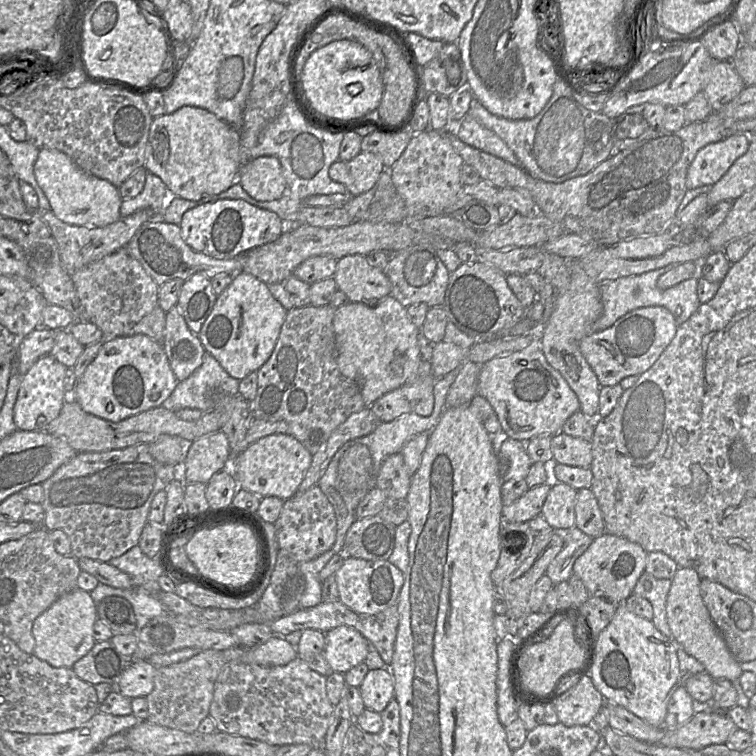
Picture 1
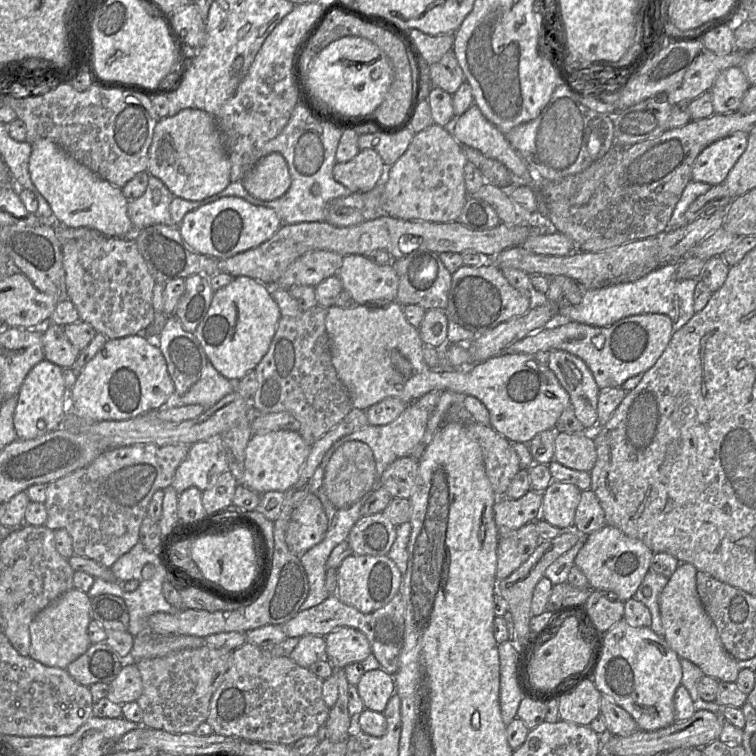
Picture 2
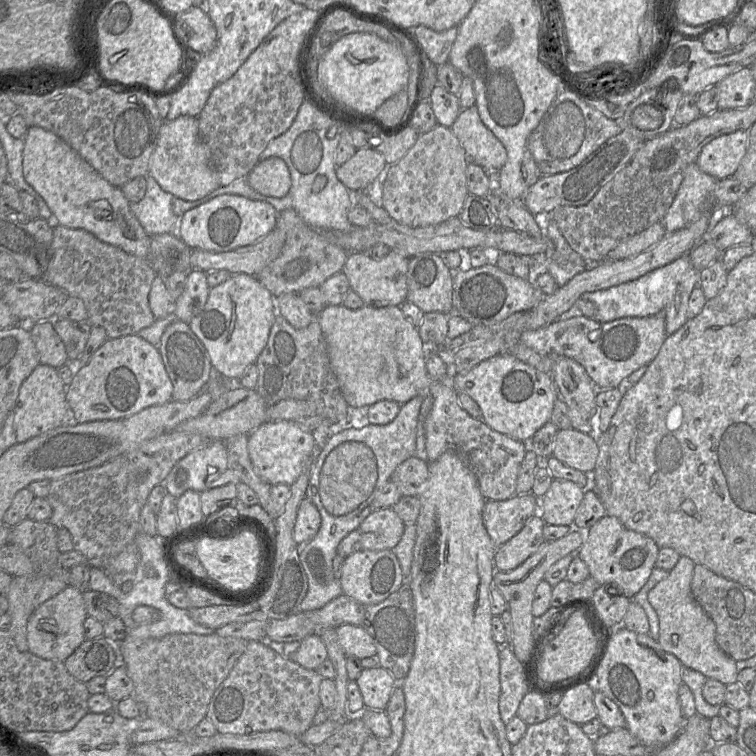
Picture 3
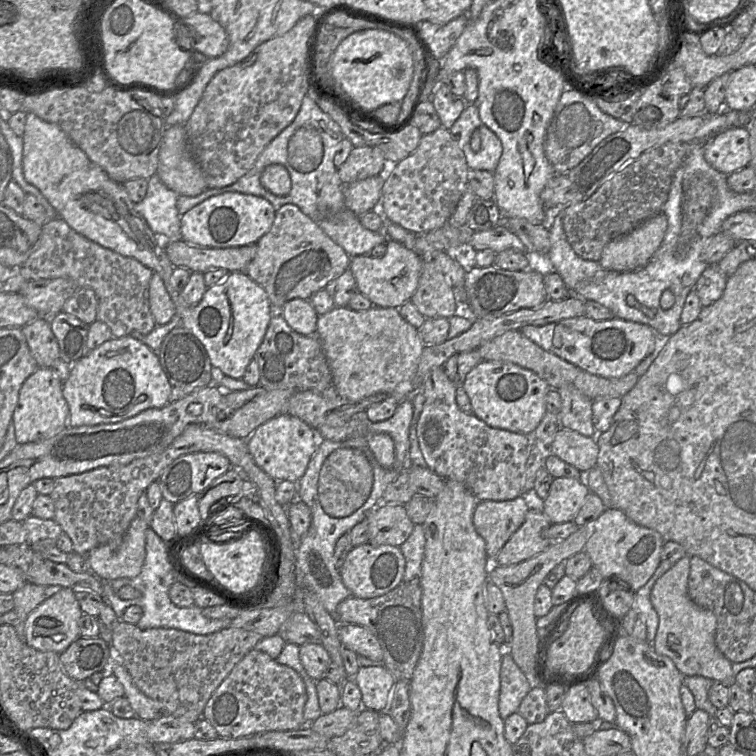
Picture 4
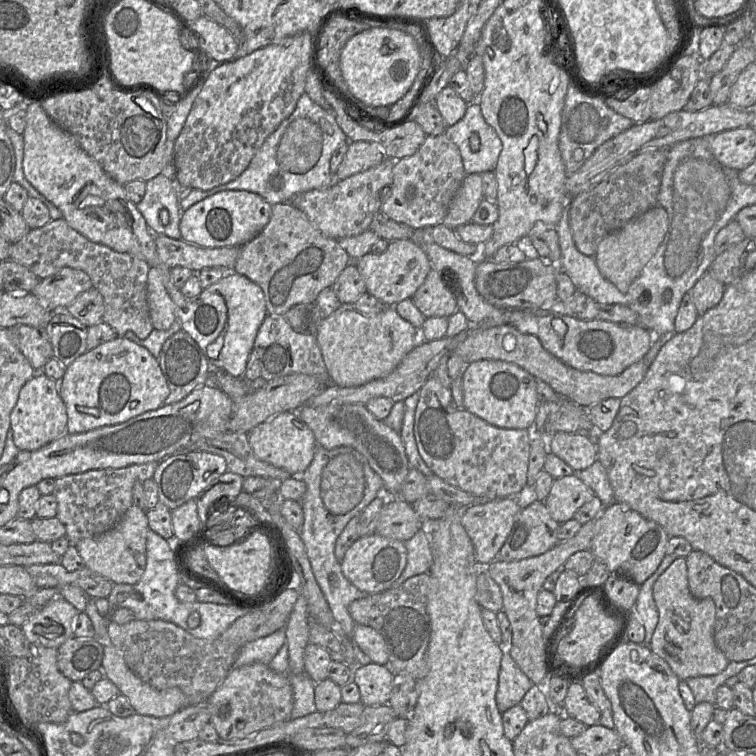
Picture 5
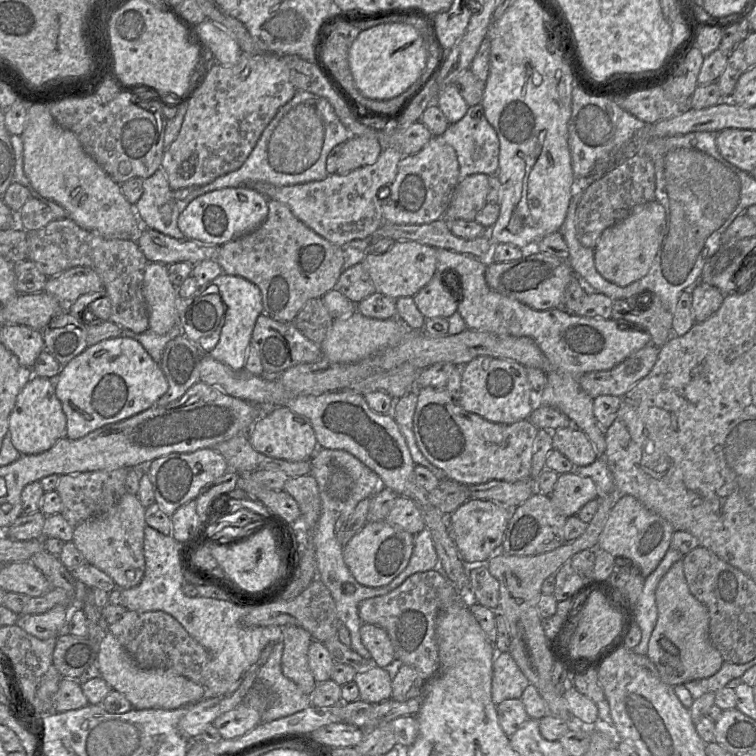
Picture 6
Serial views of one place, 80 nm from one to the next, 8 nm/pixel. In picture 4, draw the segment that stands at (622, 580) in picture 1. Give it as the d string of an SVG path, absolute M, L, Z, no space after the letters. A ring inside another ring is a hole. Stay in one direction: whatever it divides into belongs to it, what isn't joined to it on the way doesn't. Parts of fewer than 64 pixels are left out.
M606 508L595 521L588 524L590 537L584 551L603 578L620 578L633 592L645 585L661 562L663 537L654 529L634 523L616 508Z

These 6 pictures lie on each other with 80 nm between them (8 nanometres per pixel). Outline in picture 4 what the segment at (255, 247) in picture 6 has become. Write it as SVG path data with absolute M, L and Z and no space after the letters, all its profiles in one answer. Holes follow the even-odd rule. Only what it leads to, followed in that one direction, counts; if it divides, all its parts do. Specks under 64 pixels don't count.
M285 204L276 210L272 227L256 246L255 257L245 273L265 289L274 312L292 299L310 300L314 293L349 269L352 258L295 204Z

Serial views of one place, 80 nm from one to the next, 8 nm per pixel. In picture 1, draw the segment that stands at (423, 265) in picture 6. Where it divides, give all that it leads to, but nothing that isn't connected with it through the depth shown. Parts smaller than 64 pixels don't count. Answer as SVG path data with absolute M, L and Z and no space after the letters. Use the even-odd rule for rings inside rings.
M360 254L338 259L334 279L350 302L375 306L377 300L391 293L391 283L385 270L371 266L366 256Z

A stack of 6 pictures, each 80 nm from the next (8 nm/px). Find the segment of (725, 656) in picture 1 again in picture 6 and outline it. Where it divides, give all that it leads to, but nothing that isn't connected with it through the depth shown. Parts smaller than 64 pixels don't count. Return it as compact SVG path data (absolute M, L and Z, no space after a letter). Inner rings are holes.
M682 559L673 563L659 581L655 601L657 622L649 638L646 655L657 668L661 680L675 686L715 674L724 660L710 640L707 607L689 590Z

